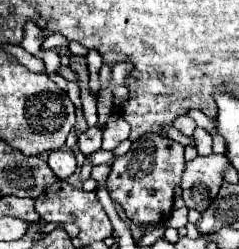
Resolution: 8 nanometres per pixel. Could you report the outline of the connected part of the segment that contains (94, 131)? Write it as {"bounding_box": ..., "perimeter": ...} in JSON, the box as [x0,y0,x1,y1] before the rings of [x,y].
{"bounding_box":[79,127,101,155],"perimeter":[[[89,127],[85,133],[79,135],[79,149],[83,155],[91,155],[101,149],[101,129],[99,127]]]}

